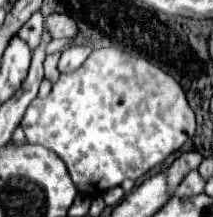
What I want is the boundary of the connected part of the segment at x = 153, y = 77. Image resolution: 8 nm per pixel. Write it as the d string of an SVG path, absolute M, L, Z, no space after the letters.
M100 48L94 50L76 72L60 74L50 94L36 98L28 106L20 126L24 128L28 144L40 144L64 160L80 194L98 196L120 186L126 178L138 180L164 162L194 134L196 120L182 86L170 74L144 56L132 56L118 48Z

